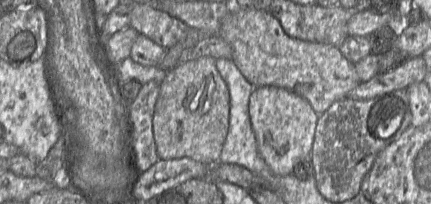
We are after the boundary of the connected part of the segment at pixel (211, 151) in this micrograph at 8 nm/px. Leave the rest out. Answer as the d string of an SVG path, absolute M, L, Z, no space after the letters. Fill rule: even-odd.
M199 57L167 71L153 117L154 141L160 159L190 158L213 165L219 162L230 119L229 88L216 68L216 58Z

